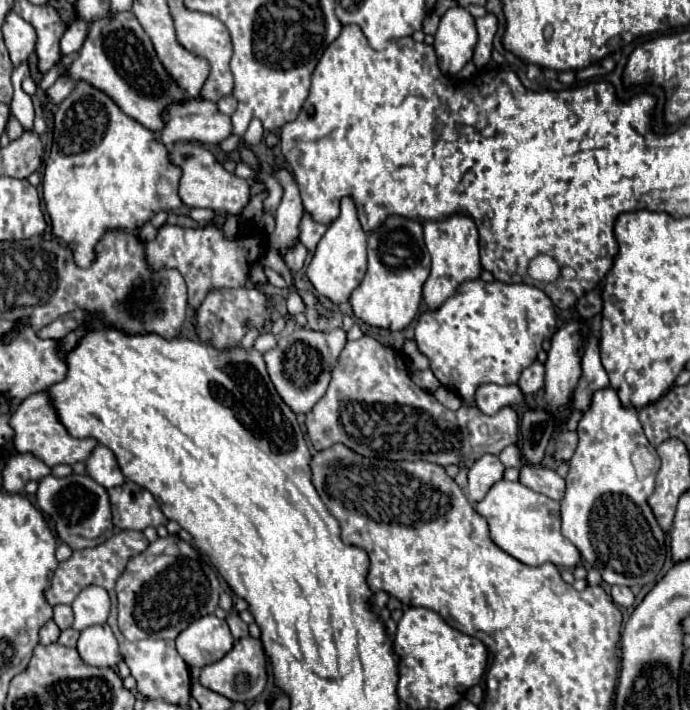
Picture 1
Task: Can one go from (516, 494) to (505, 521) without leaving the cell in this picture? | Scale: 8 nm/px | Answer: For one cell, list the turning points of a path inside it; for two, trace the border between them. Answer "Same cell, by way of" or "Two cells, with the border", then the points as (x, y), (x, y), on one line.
Same cell, by way of (503, 516)

